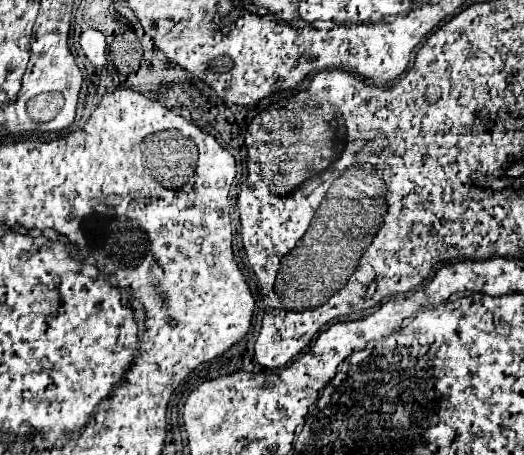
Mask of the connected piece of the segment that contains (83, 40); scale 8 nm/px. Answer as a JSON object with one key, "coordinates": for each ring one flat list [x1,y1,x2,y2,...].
{"coordinates":[[84,29,80,35,80,47,96,67,102,67,106,63,106,37,100,31]]}

